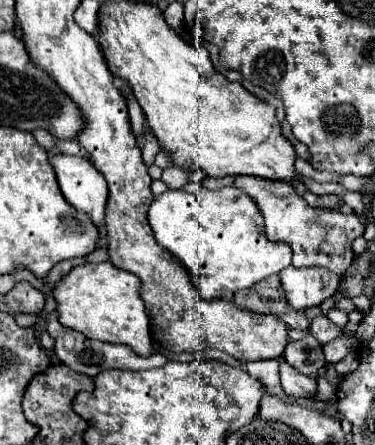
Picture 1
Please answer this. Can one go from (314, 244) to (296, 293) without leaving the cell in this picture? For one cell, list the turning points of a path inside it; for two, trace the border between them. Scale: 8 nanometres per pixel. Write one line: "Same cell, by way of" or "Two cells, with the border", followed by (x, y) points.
Two cells, with the border (292, 265), (300, 269), (302, 269), (302, 267), (305, 266), (323, 267), (324, 269), (329, 269), (332, 273), (335, 273), (336, 277), (341, 278)

